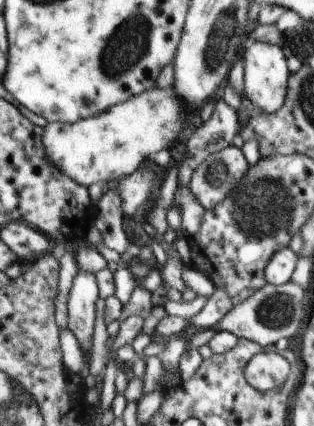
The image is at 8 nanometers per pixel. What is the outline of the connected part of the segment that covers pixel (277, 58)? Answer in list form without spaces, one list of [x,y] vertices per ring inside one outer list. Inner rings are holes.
[[[262,41],[249,42],[242,56],[244,61],[244,91],[256,109],[267,113],[276,113],[284,102],[286,94],[286,80],[291,76],[286,66],[284,52],[278,48],[278,45],[265,43]]]

